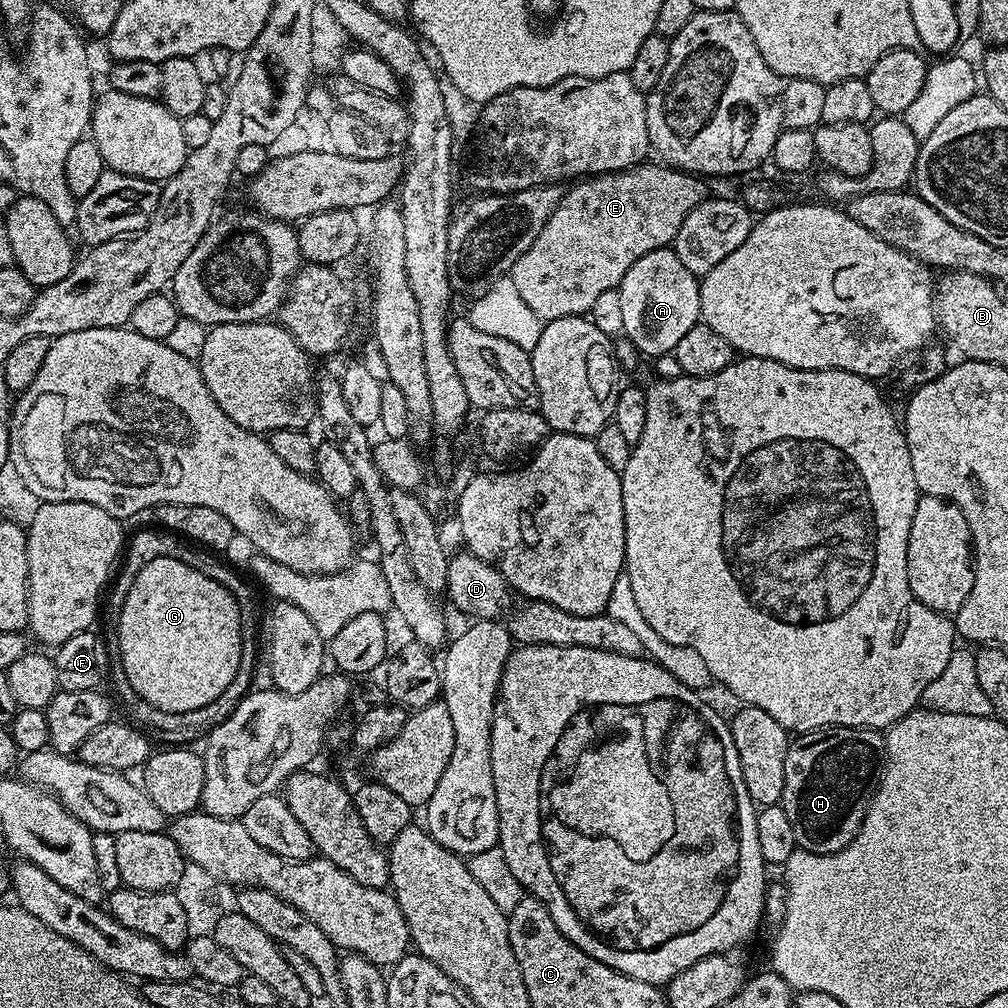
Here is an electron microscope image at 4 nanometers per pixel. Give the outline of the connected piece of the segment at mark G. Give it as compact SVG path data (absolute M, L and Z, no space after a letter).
M159 556L153 560L145 559L143 563L144 565L137 570L136 577L127 585L126 602L122 602L122 614L118 618L118 642L115 647L120 649L120 664L124 667L126 678L136 691L136 695L150 702L150 706L156 706L158 710L166 710L170 714L186 714L190 710L202 710L202 706L210 706L210 702L214 702L214 698L218 698L218 694L222 694L222 690L226 690L226 686L234 682L234 674L238 674L244 641L244 621L240 619L236 599L232 597L230 590L226 590L226 586L214 582L214 578L206 578L202 570L194 570L194 566L186 566L186 562L178 558Z

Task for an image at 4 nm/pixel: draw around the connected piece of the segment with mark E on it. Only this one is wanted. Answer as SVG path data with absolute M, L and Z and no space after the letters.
M645 162L625 172L603 172L600 176L589 176L573 183L572 188L561 195L554 214L542 226L542 234L534 238L534 246L518 258L513 266L510 278L514 286L518 286L518 294L522 294L522 302L538 314L545 322L582 316L591 313L596 299L608 291L619 289L622 278L626 278L626 270L638 262L646 254L659 248L667 248L675 241L682 222L686 222L686 214L694 210L709 195L708 188L699 175L681 172L663 163Z

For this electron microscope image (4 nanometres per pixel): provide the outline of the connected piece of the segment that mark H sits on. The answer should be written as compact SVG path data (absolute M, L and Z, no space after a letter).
M818 728L815 732L799 733L789 743L786 754L786 786L782 786L780 804L794 825L797 849L814 854L834 854L854 842L868 813L872 795L880 785L885 759L885 733L874 728Z

